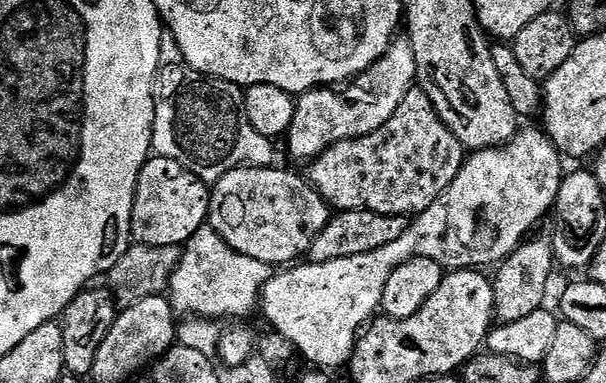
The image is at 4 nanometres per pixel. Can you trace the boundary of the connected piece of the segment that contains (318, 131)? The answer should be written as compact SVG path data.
M398 36L382 57L349 84L341 88L308 90L297 95L292 124L284 135L291 156L306 164L318 158L329 146L371 134L388 121L392 112L396 112L400 100L404 100L409 90L415 89L417 76L409 37Z

